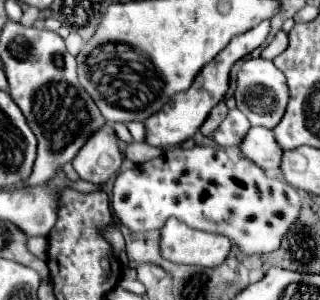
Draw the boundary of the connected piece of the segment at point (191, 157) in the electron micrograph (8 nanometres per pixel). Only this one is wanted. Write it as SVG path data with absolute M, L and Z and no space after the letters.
M195 146L191 150L167 148L165 152L167 154L155 160L119 172L115 178L111 210L121 226L127 226L131 232L149 232L159 230L167 218L175 216L191 228L227 236L245 254L269 254L279 250L283 238L289 234L301 214L301 196L293 186L279 178L267 176L255 162L247 158L233 160L223 148Z

